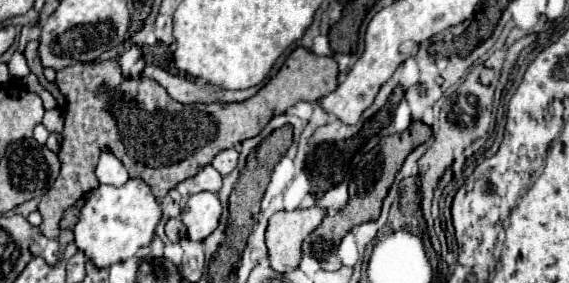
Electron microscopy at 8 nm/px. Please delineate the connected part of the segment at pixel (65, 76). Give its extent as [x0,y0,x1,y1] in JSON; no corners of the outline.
[38,47,338,239]

